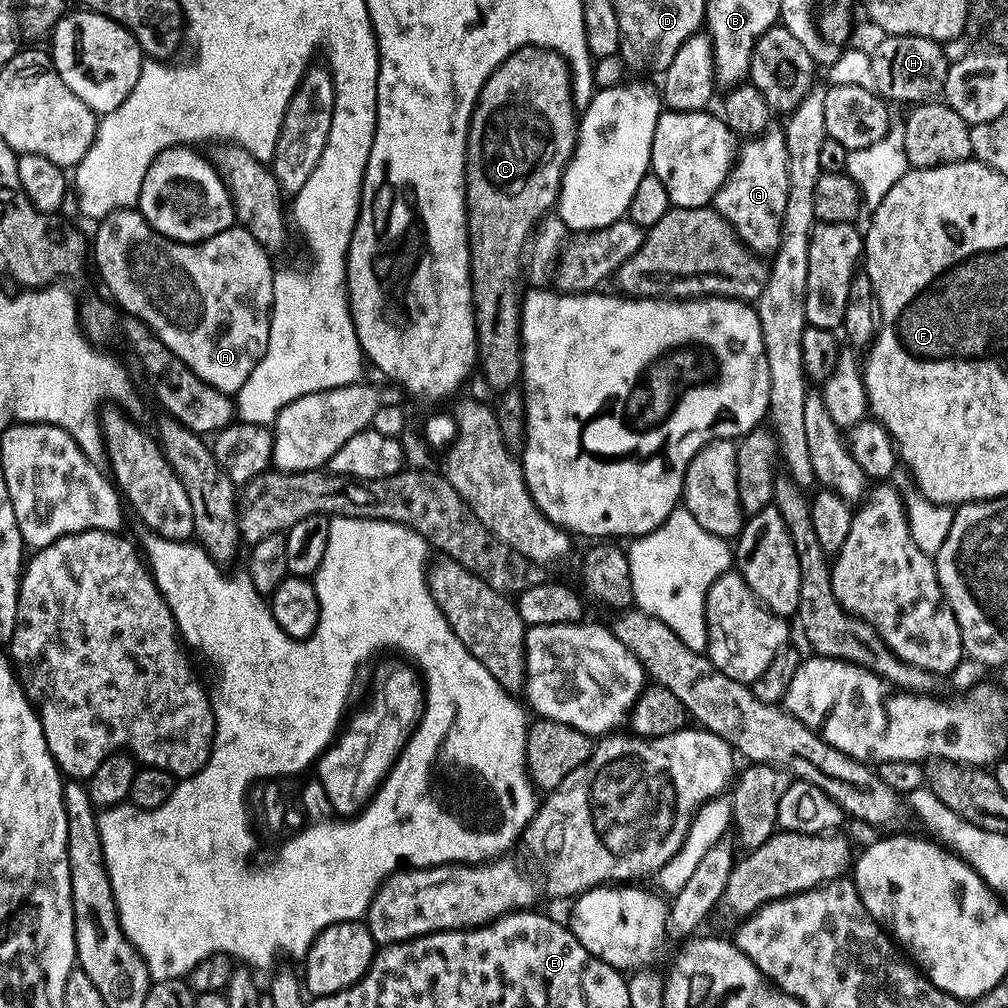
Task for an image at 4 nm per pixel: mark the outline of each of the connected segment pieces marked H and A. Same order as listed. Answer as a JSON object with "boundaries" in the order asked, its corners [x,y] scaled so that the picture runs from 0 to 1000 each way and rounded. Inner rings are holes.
{"boundaries":[[[[882,36],[873,38],[869,49],[864,49],[864,67],[867,69],[867,90],[869,94],[876,95],[882,101],[890,99],[893,103],[908,105],[928,100],[936,92],[938,73],[942,63],[942,56],[936,52],[938,50],[932,43],[921,37],[907,36]]],[[[122,206],[116,210],[110,210],[102,218],[94,223],[95,239],[92,237],[89,242],[89,250],[95,254],[95,266],[99,269],[99,274],[103,277],[103,282],[107,285],[106,293],[128,313],[133,313],[141,318],[147,326],[152,329],[158,337],[172,349],[196,375],[200,375],[208,383],[212,383],[221,389],[232,391],[248,375],[252,363],[260,355],[260,351],[266,342],[268,335],[268,319],[270,318],[270,297],[272,296],[272,265],[267,247],[260,245],[254,237],[243,226],[231,224],[225,226],[223,230],[217,230],[216,233],[210,234],[206,238],[200,238],[197,242],[180,242],[177,238],[170,238],[161,232],[157,232],[145,220],[143,213],[135,206]]]]}

